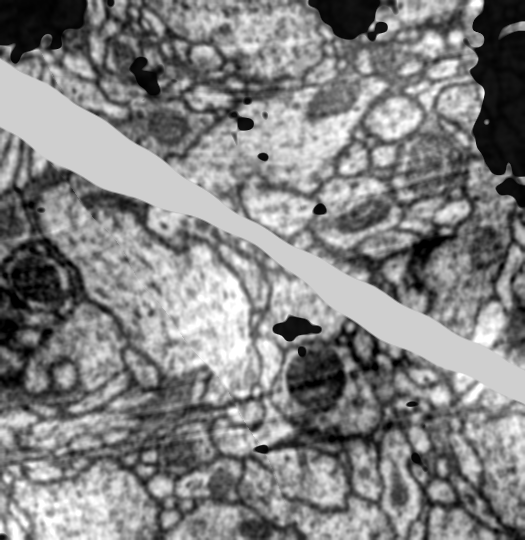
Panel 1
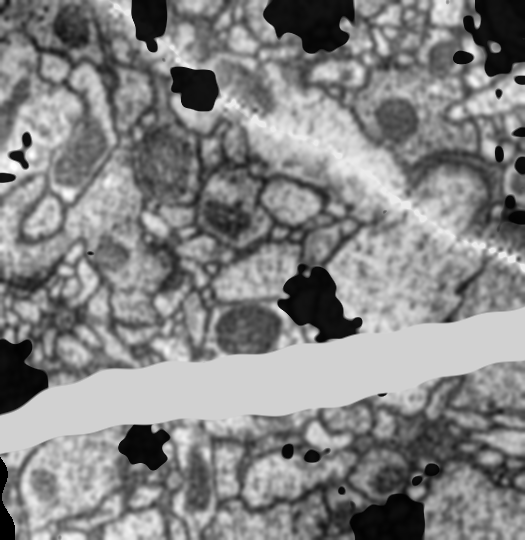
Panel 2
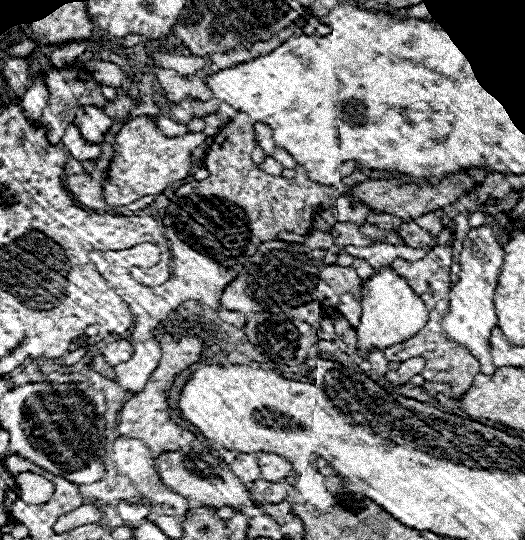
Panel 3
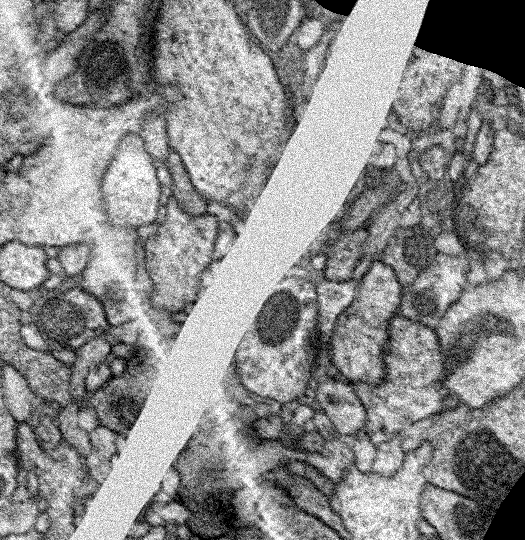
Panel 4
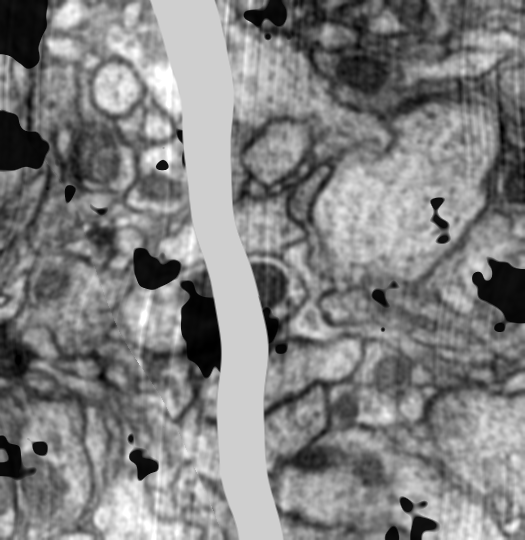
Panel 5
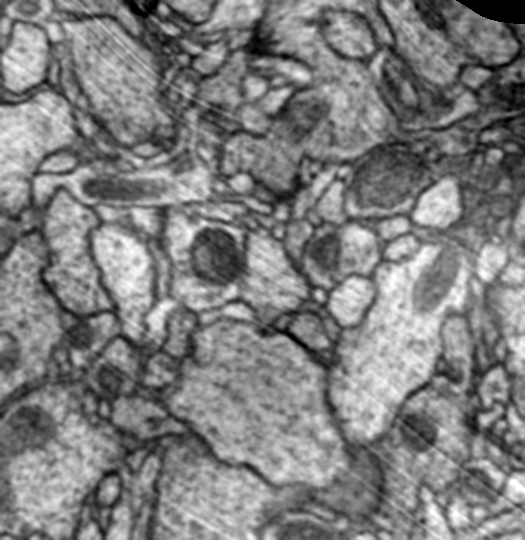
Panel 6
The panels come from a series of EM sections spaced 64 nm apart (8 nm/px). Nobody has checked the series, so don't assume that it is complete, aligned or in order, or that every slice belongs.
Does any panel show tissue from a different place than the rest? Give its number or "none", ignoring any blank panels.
3

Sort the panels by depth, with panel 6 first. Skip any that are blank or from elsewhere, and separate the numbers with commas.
6, 2, 1, 5, 4

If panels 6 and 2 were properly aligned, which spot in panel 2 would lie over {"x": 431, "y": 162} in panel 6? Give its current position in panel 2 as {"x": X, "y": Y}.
{"x": 152, "y": 117}

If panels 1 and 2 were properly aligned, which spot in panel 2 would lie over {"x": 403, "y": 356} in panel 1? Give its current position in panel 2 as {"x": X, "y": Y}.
{"x": 162, "y": 317}

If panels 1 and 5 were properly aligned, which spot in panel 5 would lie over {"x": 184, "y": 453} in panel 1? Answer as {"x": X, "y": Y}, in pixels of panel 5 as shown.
{"x": 383, "y": 376}

